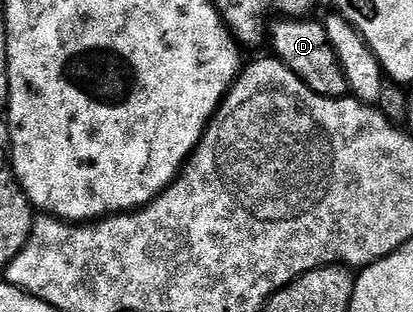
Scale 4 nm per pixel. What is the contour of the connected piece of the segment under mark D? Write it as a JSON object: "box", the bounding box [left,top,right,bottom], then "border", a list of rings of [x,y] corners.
{"box":[269,17,349,99],"border":[[[284,17],[276,20],[278,21],[269,28],[269,44],[273,46],[274,57],[320,96],[329,99],[346,97],[349,84],[338,62],[338,56],[330,46],[324,25],[320,21],[313,22],[311,18]]]}

